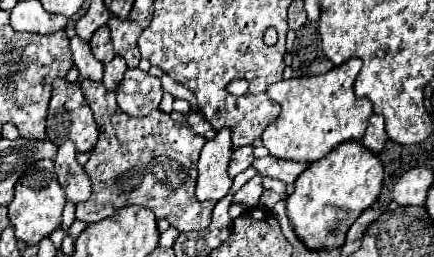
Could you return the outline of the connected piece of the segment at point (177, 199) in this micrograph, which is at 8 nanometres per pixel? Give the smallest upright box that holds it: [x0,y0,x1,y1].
[77,80,217,232]

